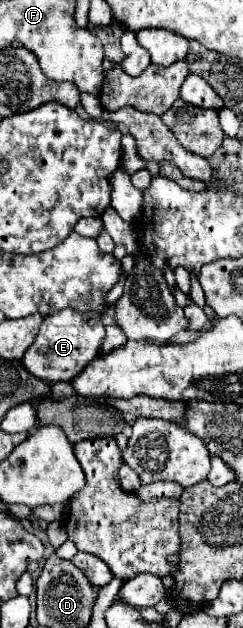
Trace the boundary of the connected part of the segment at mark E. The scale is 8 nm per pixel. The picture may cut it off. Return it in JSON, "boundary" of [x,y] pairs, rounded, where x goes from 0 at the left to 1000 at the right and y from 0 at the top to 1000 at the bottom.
{"boundary":[[[296,490],[222,497],[214,503],[181,506],[148,541],[132,545],[132,554],[115,554],[99,564],[91,580],[115,592],[132,592],[132,599],[181,608],[280,608],[403,567],[428,535],[436,525],[420,506],[395,503],[395,497],[296,497]]]}

